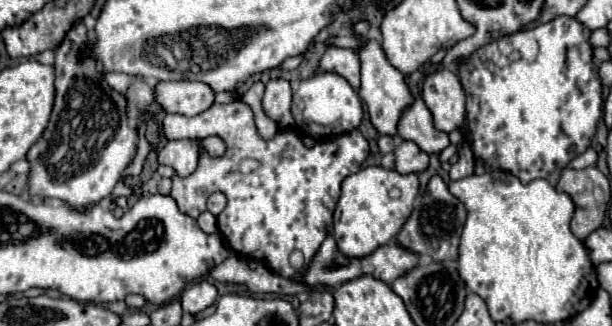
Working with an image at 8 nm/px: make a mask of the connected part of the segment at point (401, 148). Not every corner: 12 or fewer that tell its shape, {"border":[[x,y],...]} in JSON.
{"border":[[402,141],[394,157],[398,173],[428,167],[428,155],[414,141]]}

